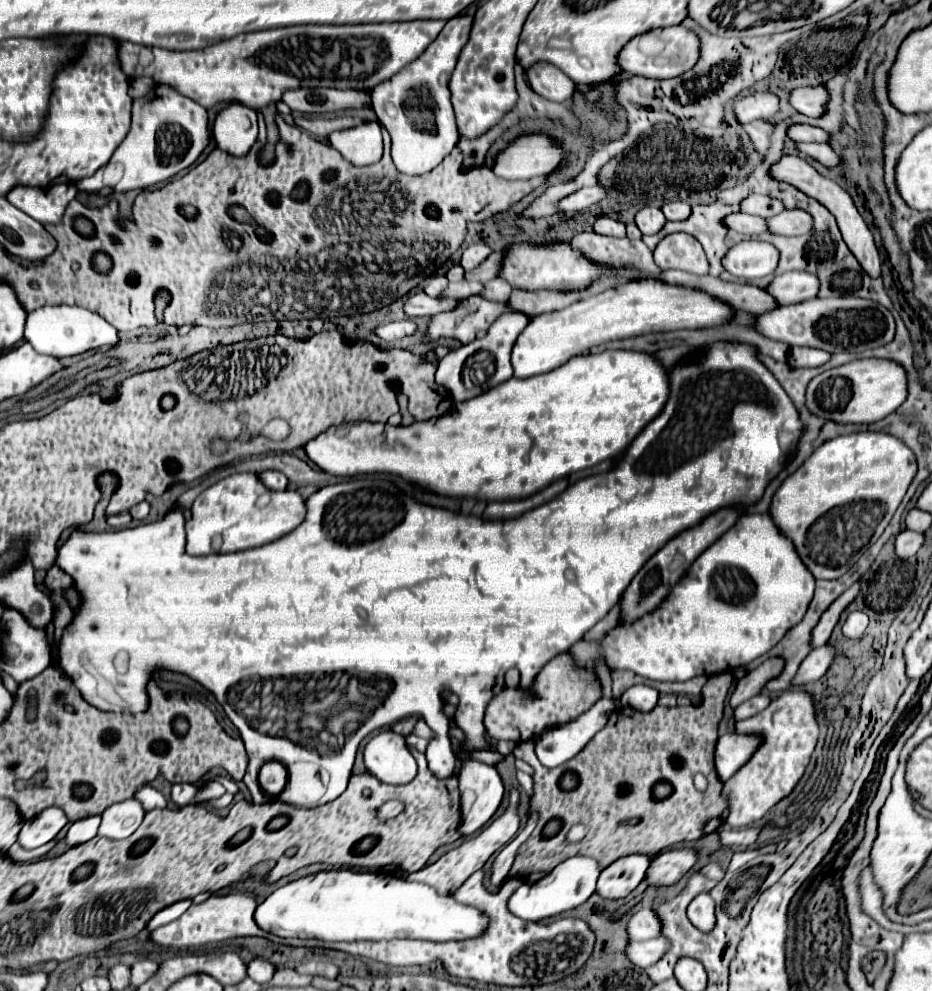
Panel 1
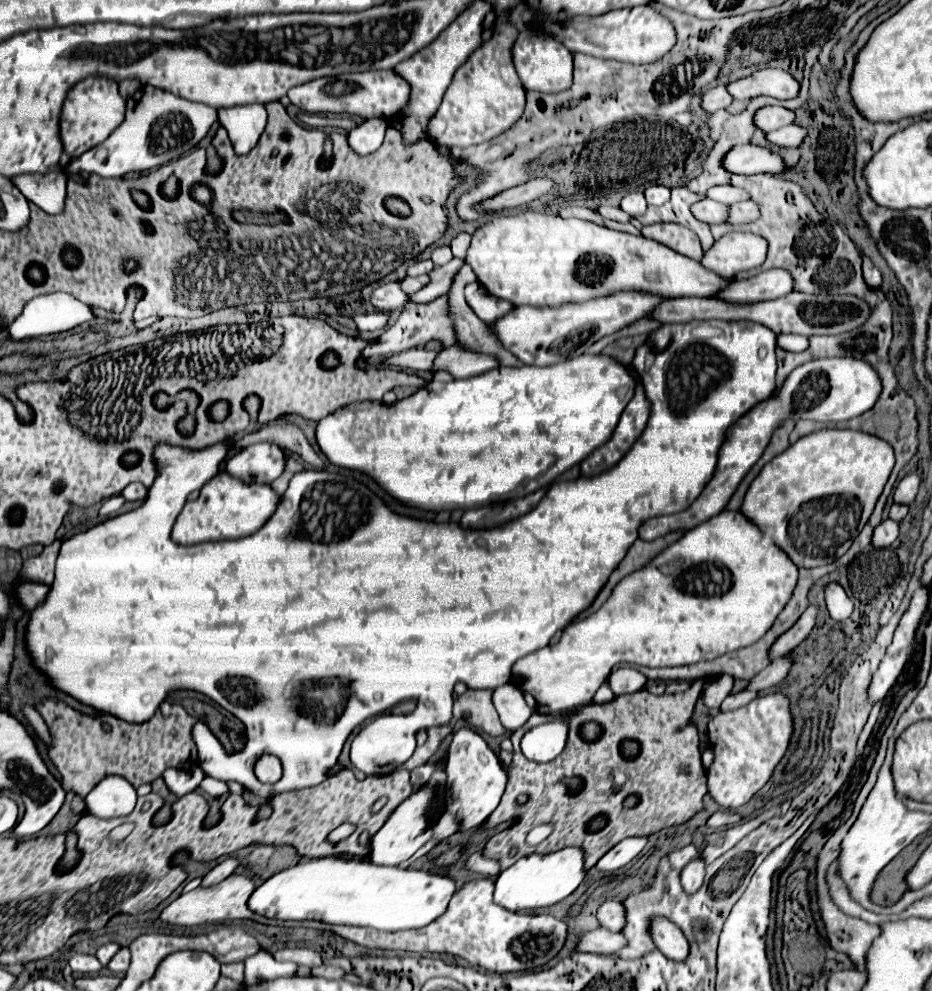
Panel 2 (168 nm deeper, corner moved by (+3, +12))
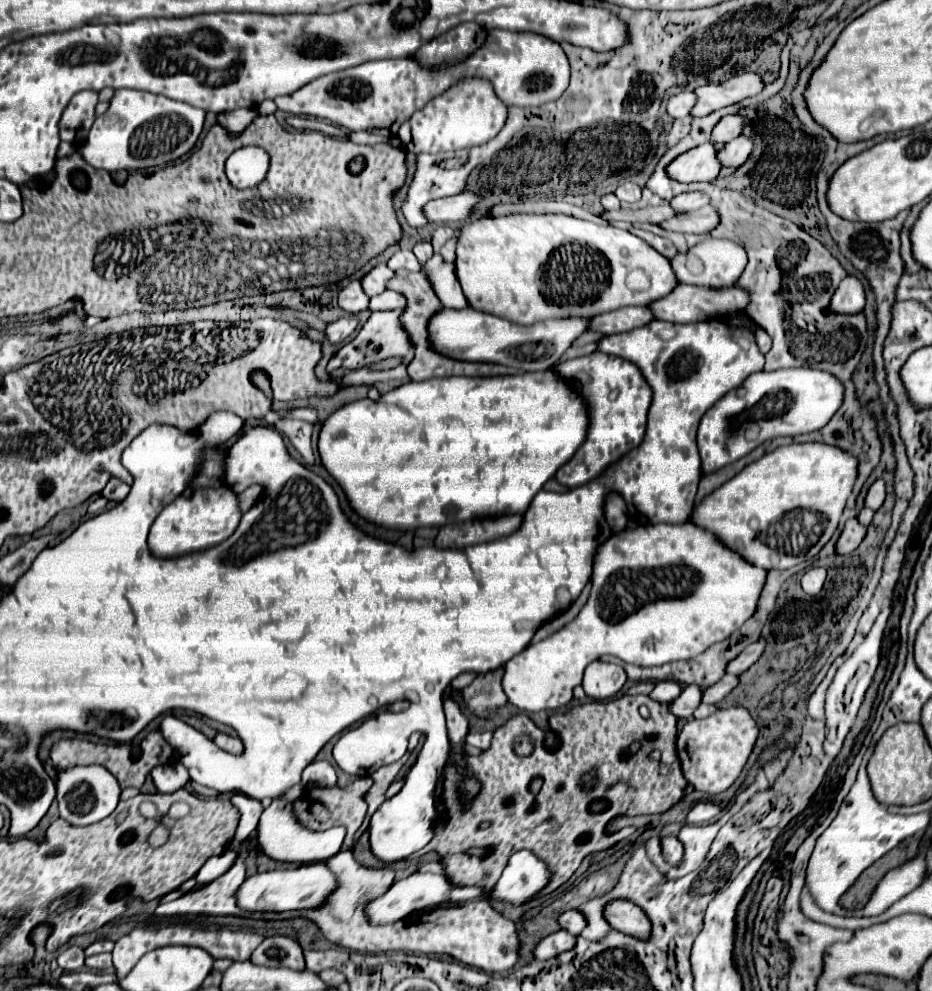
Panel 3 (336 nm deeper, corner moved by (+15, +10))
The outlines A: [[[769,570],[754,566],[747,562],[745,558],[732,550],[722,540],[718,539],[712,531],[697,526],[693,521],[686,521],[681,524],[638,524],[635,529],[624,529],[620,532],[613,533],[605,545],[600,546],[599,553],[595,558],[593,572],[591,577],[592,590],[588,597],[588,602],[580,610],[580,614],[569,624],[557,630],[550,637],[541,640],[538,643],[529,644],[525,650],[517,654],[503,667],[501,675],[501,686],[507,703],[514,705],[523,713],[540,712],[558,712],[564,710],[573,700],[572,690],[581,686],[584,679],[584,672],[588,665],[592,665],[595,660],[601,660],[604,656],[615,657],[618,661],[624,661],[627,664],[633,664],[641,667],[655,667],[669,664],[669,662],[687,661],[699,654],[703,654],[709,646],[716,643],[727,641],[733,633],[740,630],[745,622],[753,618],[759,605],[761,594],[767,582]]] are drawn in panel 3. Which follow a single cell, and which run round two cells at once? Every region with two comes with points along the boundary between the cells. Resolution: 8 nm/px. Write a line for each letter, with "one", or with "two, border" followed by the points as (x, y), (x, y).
A: one

